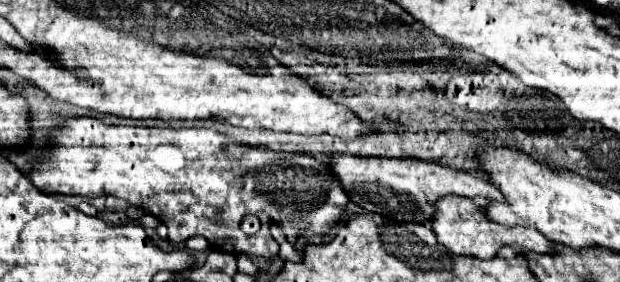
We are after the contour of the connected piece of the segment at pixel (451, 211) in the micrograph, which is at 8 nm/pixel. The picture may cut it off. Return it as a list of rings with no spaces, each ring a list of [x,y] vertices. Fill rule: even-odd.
[[[445,196],[437,200],[433,208],[435,212],[431,218],[431,228],[437,234],[437,240],[455,254],[467,254],[467,256],[477,256],[477,258],[487,260],[487,258],[493,258],[501,246],[511,246],[511,244],[517,244],[517,248],[523,252],[527,250],[551,252],[553,250],[553,244],[543,234],[535,232],[533,228],[503,226],[503,224],[487,220],[483,212],[483,204],[479,200],[471,200],[463,196]]]

